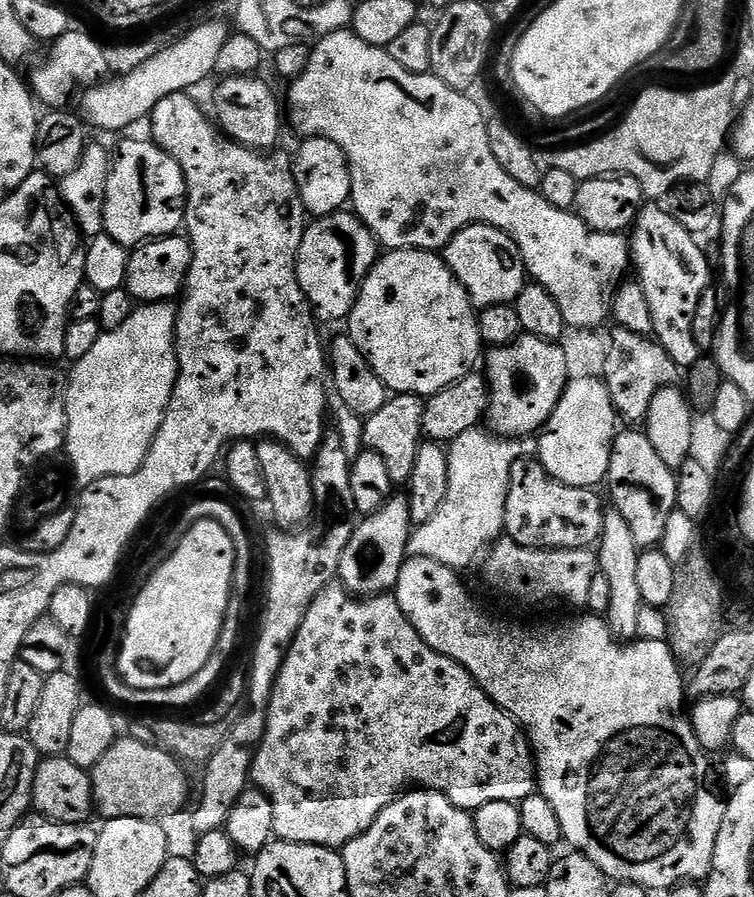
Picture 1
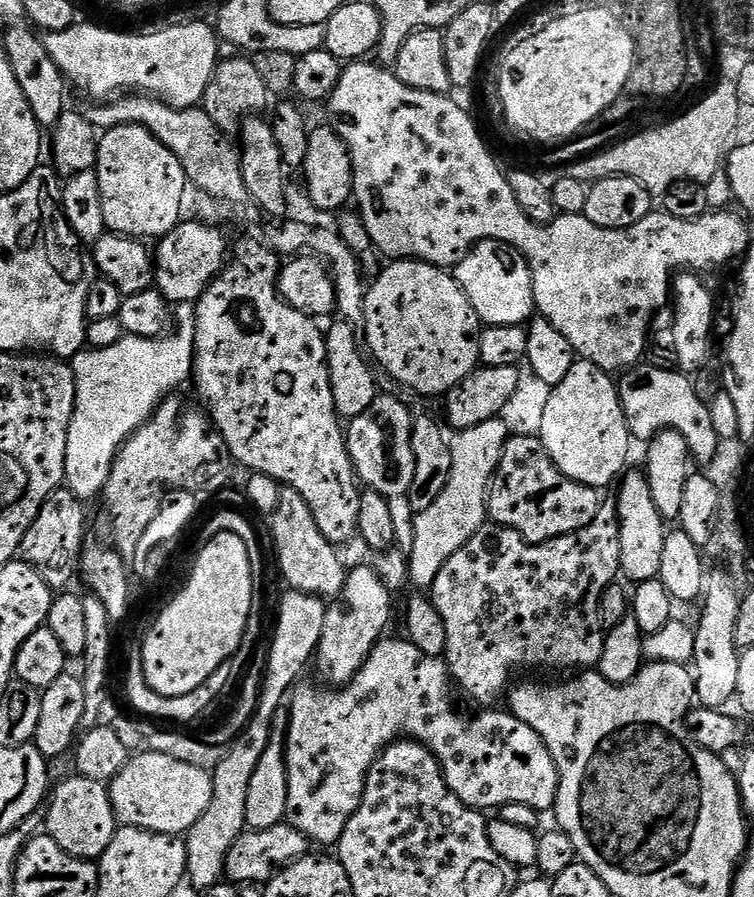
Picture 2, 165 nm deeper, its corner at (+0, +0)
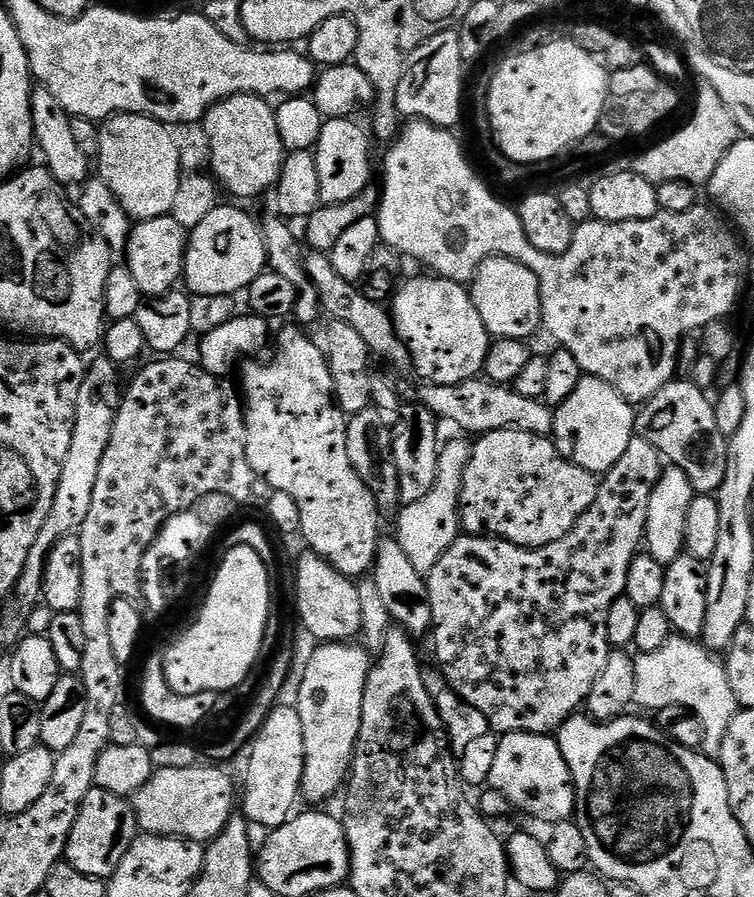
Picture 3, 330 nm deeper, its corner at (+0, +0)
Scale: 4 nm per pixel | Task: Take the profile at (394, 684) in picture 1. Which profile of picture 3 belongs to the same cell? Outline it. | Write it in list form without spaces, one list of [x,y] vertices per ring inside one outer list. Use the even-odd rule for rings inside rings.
[[[506,732],[499,737],[497,754],[494,756],[493,770],[489,774],[487,787],[502,790],[512,803],[513,809],[525,812],[545,826],[551,826],[563,820],[573,819],[576,810],[576,788],[572,785],[572,775],[566,766],[566,758],[562,758],[559,739],[551,735],[526,734],[525,732]]]

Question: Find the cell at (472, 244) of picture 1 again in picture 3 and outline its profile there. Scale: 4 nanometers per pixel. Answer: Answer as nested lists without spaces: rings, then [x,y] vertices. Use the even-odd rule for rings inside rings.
[[[491,256],[480,263],[476,277],[470,285],[474,310],[482,317],[482,326],[486,326],[489,337],[497,340],[522,340],[531,341],[531,336],[536,331],[541,331],[542,317],[540,314],[540,287],[538,278],[524,264],[511,260],[509,256]]]

